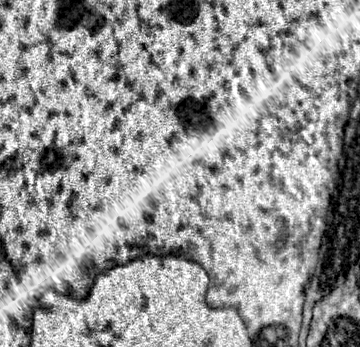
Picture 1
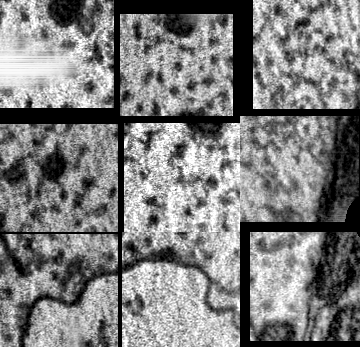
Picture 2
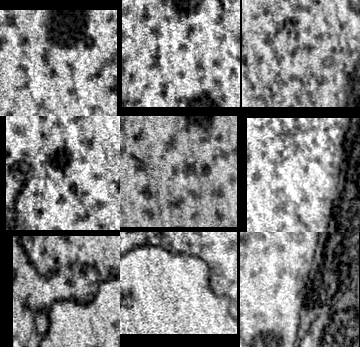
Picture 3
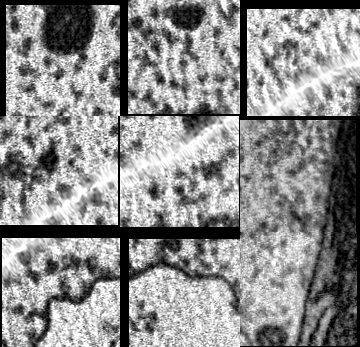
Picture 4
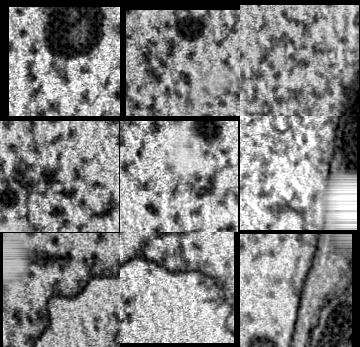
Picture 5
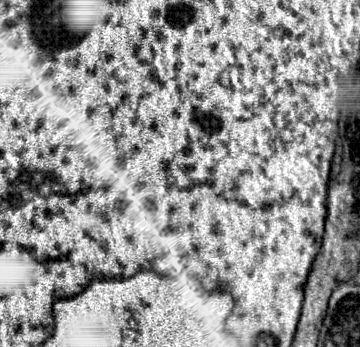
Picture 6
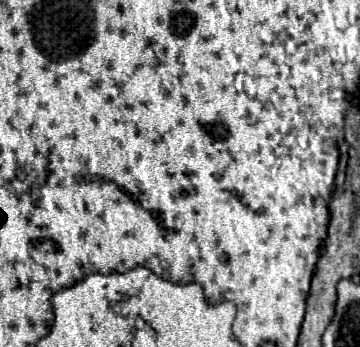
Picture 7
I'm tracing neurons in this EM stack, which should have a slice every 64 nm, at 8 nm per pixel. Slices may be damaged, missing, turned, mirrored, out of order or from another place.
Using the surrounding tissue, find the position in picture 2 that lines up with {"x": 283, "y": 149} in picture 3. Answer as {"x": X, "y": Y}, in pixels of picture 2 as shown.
{"x": 274, "y": 137}

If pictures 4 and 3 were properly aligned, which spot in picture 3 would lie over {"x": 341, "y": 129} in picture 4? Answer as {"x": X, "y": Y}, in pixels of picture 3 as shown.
{"x": 348, "y": 130}

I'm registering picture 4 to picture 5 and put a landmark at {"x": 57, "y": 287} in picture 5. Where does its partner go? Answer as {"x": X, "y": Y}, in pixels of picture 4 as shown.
{"x": 60, "y": 289}

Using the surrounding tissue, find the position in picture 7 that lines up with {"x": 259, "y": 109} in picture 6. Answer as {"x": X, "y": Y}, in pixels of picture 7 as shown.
{"x": 263, "y": 114}

